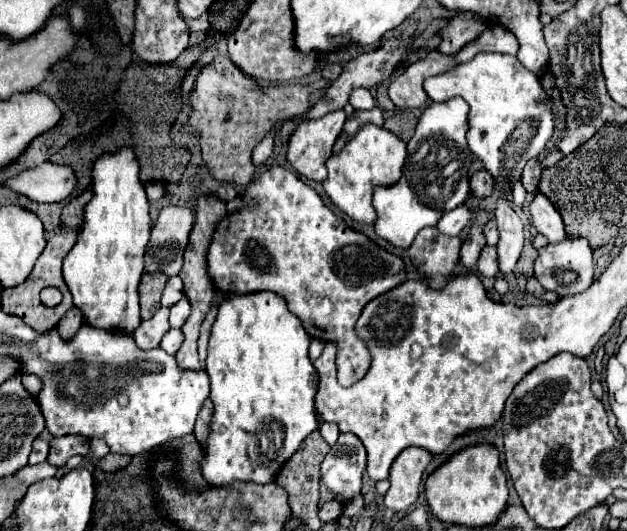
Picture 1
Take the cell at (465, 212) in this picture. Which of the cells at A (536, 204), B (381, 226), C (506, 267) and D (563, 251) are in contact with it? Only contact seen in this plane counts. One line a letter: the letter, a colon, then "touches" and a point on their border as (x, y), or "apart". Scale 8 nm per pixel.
A: apart
B: touches (447, 212)
C: apart
D: apart

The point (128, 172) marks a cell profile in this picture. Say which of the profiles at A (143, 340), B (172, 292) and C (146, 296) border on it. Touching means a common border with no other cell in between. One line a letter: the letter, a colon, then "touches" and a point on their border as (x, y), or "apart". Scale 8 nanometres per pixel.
A: touches (136, 328)
B: apart
C: touches (138, 296)

